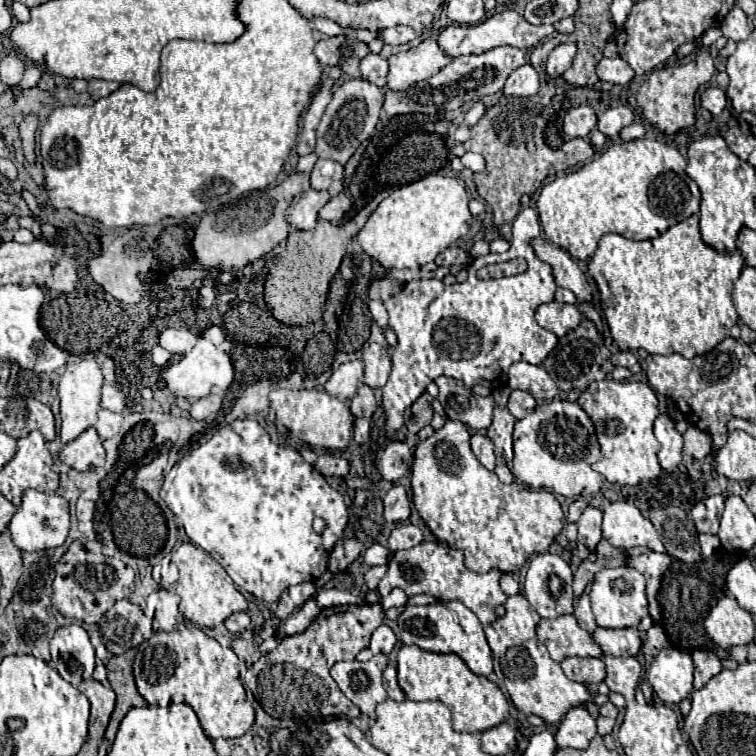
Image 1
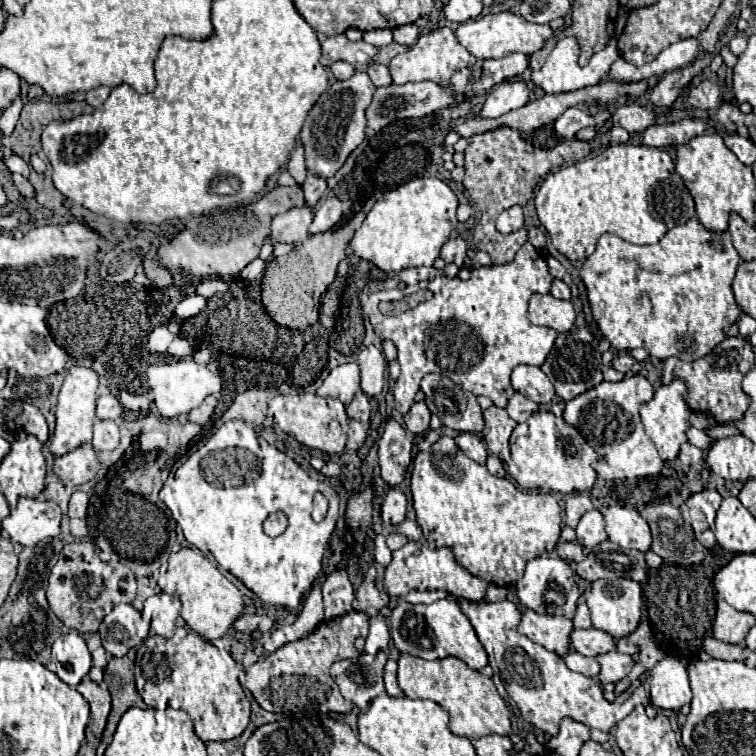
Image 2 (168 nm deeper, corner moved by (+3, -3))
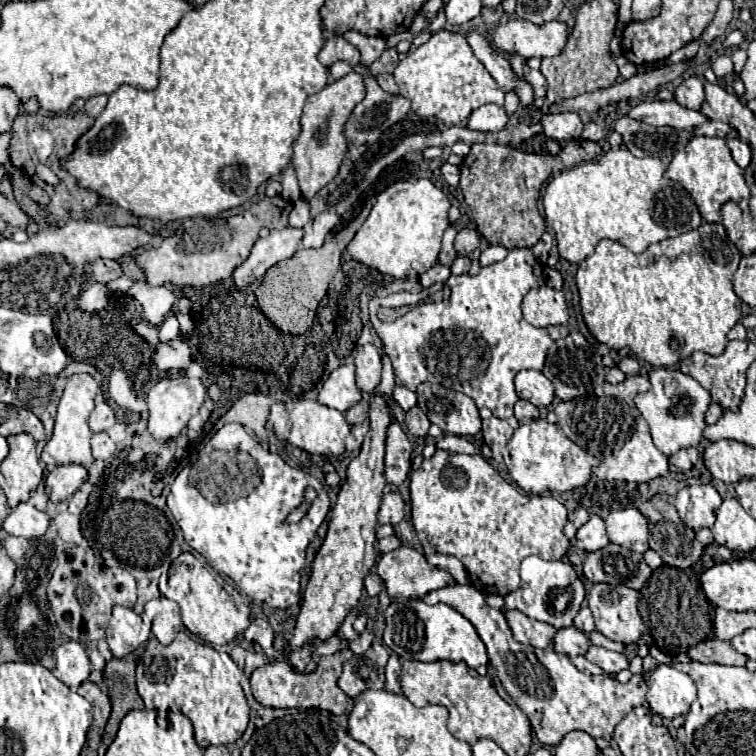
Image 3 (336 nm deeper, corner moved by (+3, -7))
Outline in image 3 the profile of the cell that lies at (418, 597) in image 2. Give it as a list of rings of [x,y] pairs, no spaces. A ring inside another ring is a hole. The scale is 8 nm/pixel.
[[[455,584],[449,588],[439,588],[423,598],[427,604],[449,604],[459,610],[479,632],[487,646],[489,662],[501,678],[503,688],[511,700],[529,716],[535,736],[541,744],[557,746],[567,732],[583,730],[593,738],[613,738],[615,726],[639,704],[645,704],[647,684],[641,674],[633,674],[629,682],[621,684],[609,674],[589,676],[579,672],[565,654],[553,650],[543,650],[537,654],[535,648],[523,646],[513,640],[507,620],[501,610],[487,606],[483,594],[471,584]]]

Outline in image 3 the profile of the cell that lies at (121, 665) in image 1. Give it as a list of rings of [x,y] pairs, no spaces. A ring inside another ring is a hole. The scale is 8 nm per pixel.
[[[125,656],[125,658],[111,658],[105,666],[103,680],[109,686],[109,698],[111,701],[111,715],[105,734],[103,734],[103,744],[109,746],[119,730],[119,722],[129,710],[143,710],[143,700],[137,694],[135,688],[135,666],[137,666],[137,656]]]

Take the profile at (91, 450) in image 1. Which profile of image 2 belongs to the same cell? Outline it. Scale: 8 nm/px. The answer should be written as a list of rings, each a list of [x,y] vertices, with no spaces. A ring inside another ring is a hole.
[[[89,442],[63,456],[57,456],[53,464],[53,472],[61,478],[65,486],[79,486],[89,482],[91,478],[95,478],[99,468],[99,456]]]

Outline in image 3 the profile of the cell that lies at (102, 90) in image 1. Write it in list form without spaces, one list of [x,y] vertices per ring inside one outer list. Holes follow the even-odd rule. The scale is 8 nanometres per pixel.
[[[103,94],[103,96],[93,96],[93,98],[89,98],[87,104],[85,104],[85,114],[97,118],[97,116],[103,112],[105,104],[107,104],[107,96],[105,96],[105,94]]]

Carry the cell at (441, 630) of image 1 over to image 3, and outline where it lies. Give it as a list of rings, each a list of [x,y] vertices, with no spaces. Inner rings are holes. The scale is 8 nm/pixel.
[[[405,598],[391,600],[391,604],[385,610],[383,642],[401,660],[419,660],[419,662],[449,660],[449,662],[465,662],[471,668],[489,662],[485,644],[479,638],[475,626],[447,604],[429,606],[423,600],[405,600]]]

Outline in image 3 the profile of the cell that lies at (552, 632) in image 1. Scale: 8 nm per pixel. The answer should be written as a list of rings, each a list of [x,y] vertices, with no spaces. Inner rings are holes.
[[[507,610],[505,612],[507,624],[513,632],[513,638],[521,644],[531,644],[535,648],[551,648],[553,636],[555,636],[555,628],[537,620],[527,618],[523,612],[519,610]]]

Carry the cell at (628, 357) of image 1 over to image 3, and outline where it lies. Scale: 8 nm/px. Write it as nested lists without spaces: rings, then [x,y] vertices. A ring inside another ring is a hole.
[[[627,356],[627,358],[623,358],[619,364],[617,364],[627,376],[633,376],[633,374],[639,374],[639,362],[637,362],[637,358],[631,358],[631,356]]]

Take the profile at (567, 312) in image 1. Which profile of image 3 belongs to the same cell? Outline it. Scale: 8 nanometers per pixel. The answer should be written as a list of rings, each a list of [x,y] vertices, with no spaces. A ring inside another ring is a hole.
[[[539,286],[525,294],[521,304],[523,316],[533,326],[553,326],[553,324],[567,324],[569,310],[561,290]]]

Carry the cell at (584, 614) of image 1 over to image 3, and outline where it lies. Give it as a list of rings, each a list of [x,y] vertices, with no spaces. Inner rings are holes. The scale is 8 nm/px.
[[[587,604],[581,606],[579,614],[575,616],[575,628],[579,628],[581,632],[593,632],[595,630],[595,624],[593,624],[593,616],[591,616],[591,610],[587,608]]]

